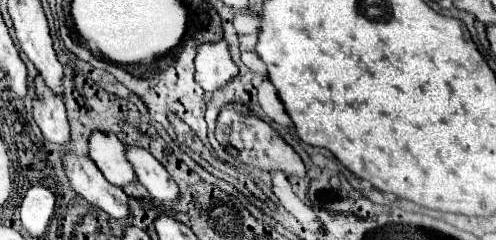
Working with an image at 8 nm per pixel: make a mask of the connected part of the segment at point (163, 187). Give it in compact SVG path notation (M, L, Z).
M126 146L126 156L130 164L134 166L134 172L140 180L140 184L150 192L150 196L156 202L172 202L180 198L178 184L172 180L172 176L166 172L166 168L144 148Z

